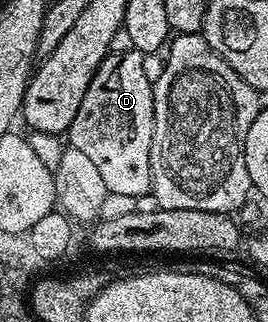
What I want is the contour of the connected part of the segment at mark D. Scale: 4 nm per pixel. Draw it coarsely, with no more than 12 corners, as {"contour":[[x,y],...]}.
{"contour":[[108,54],[70,147],[108,191],[152,190],[154,83],[145,56]]}

